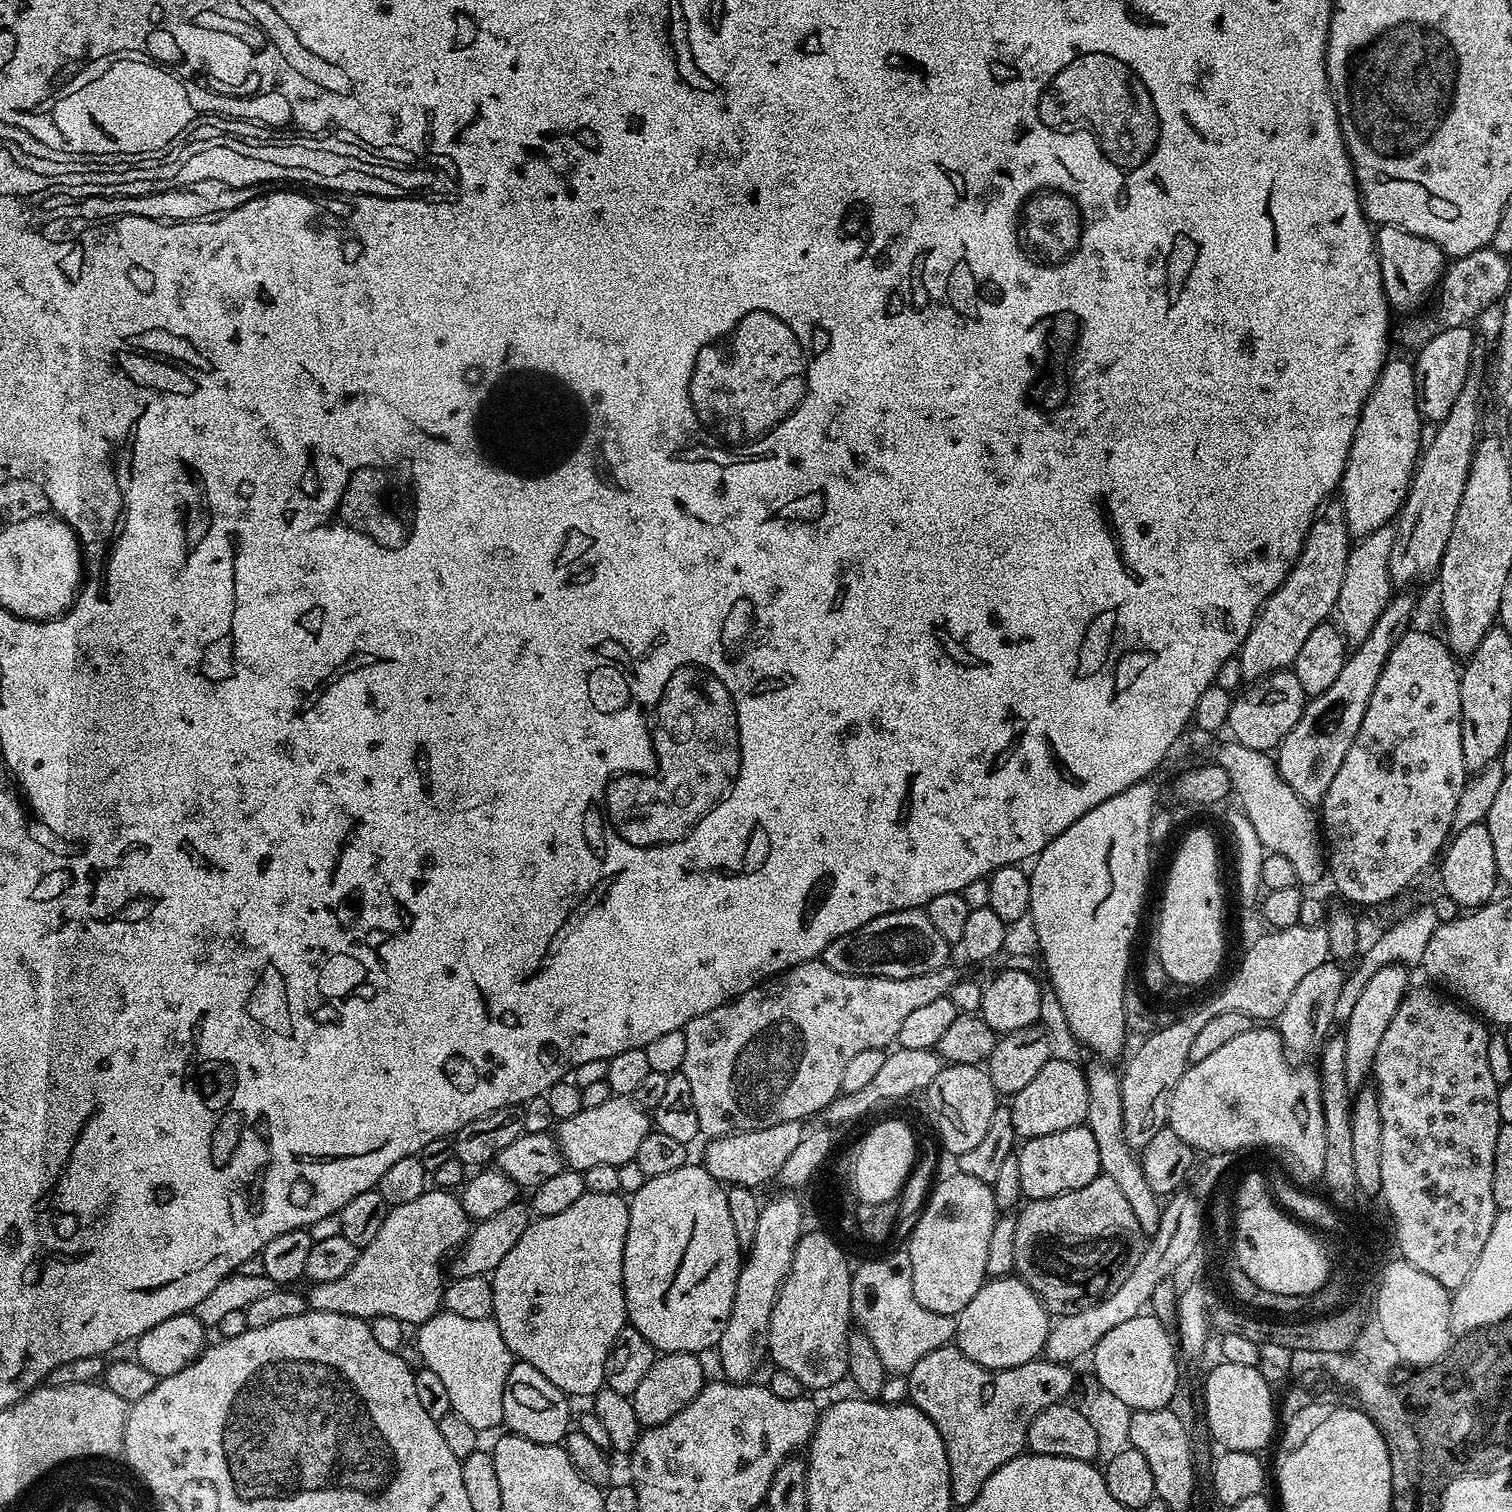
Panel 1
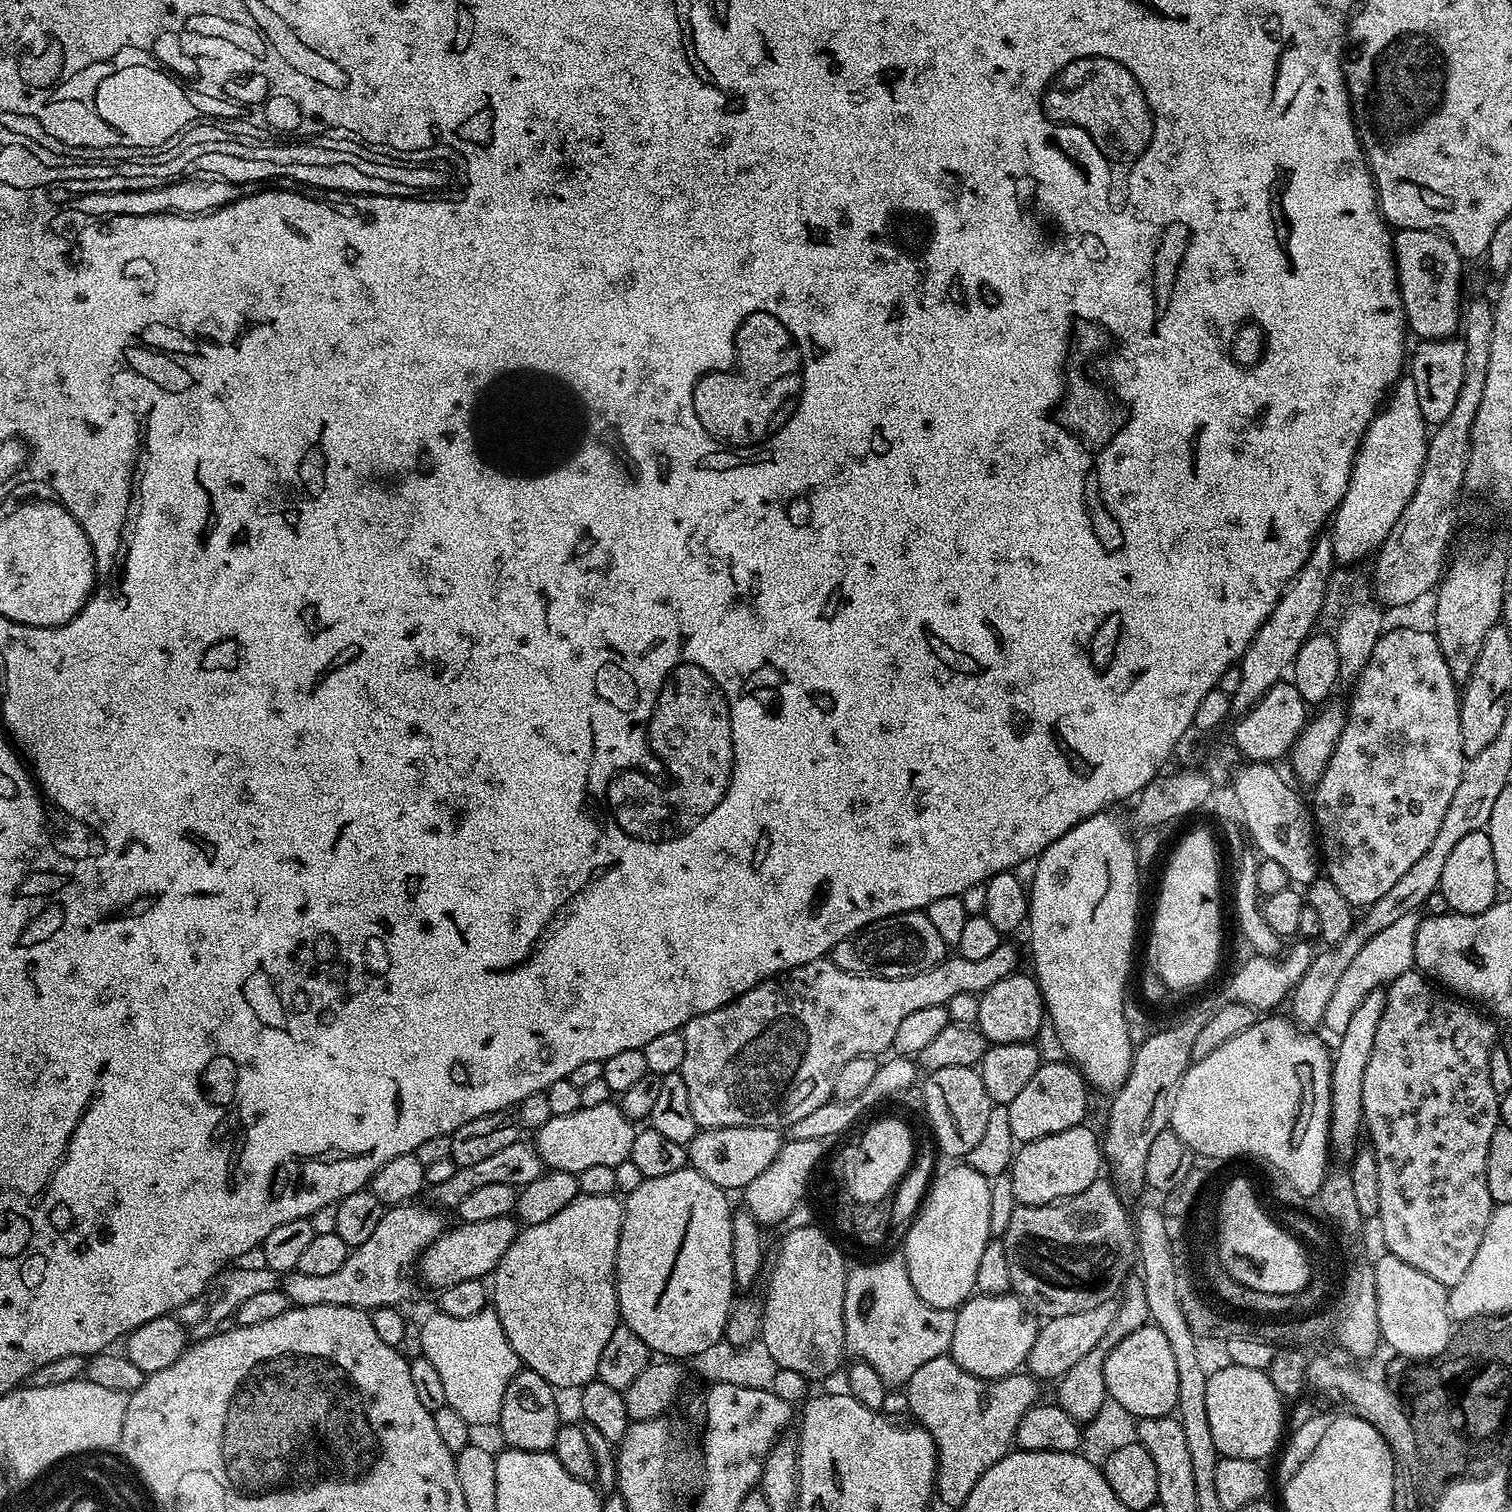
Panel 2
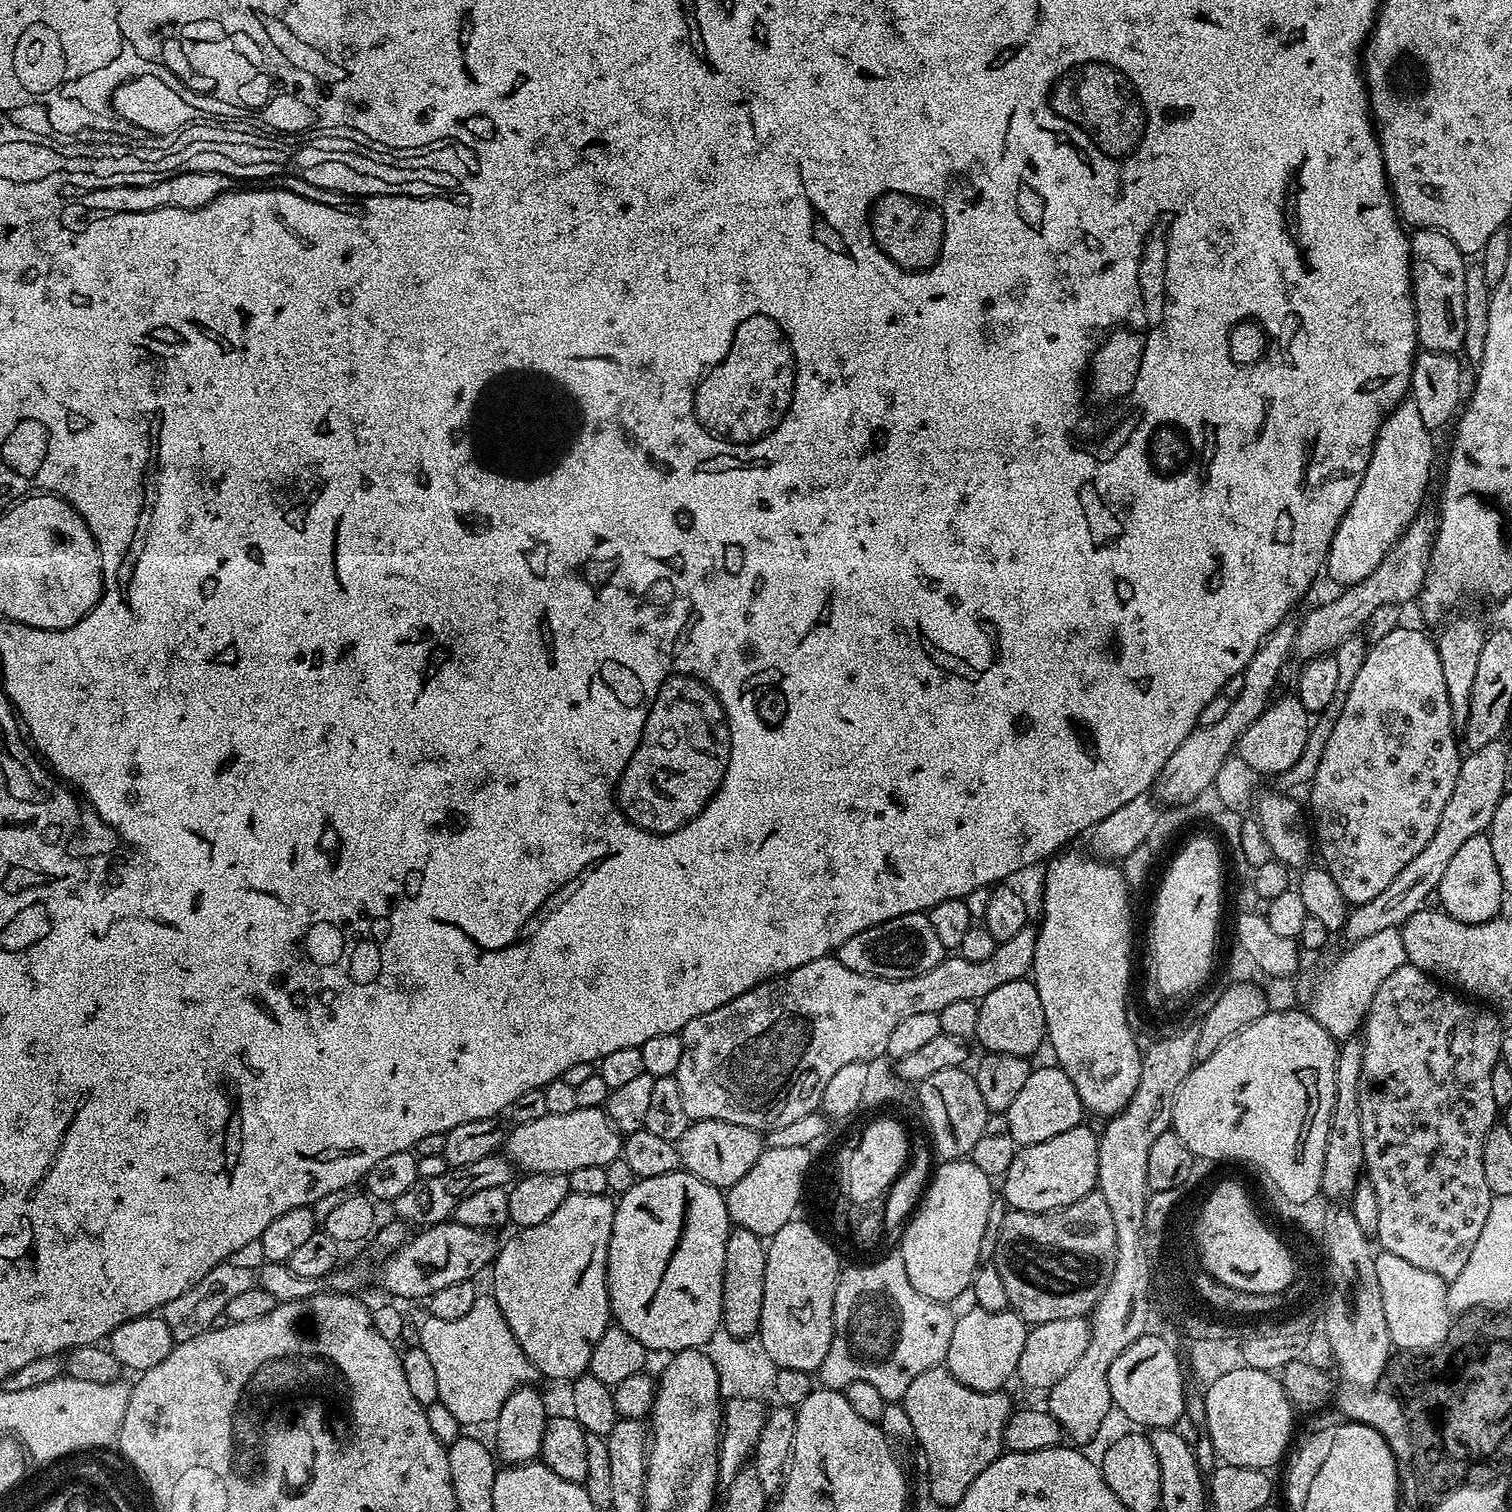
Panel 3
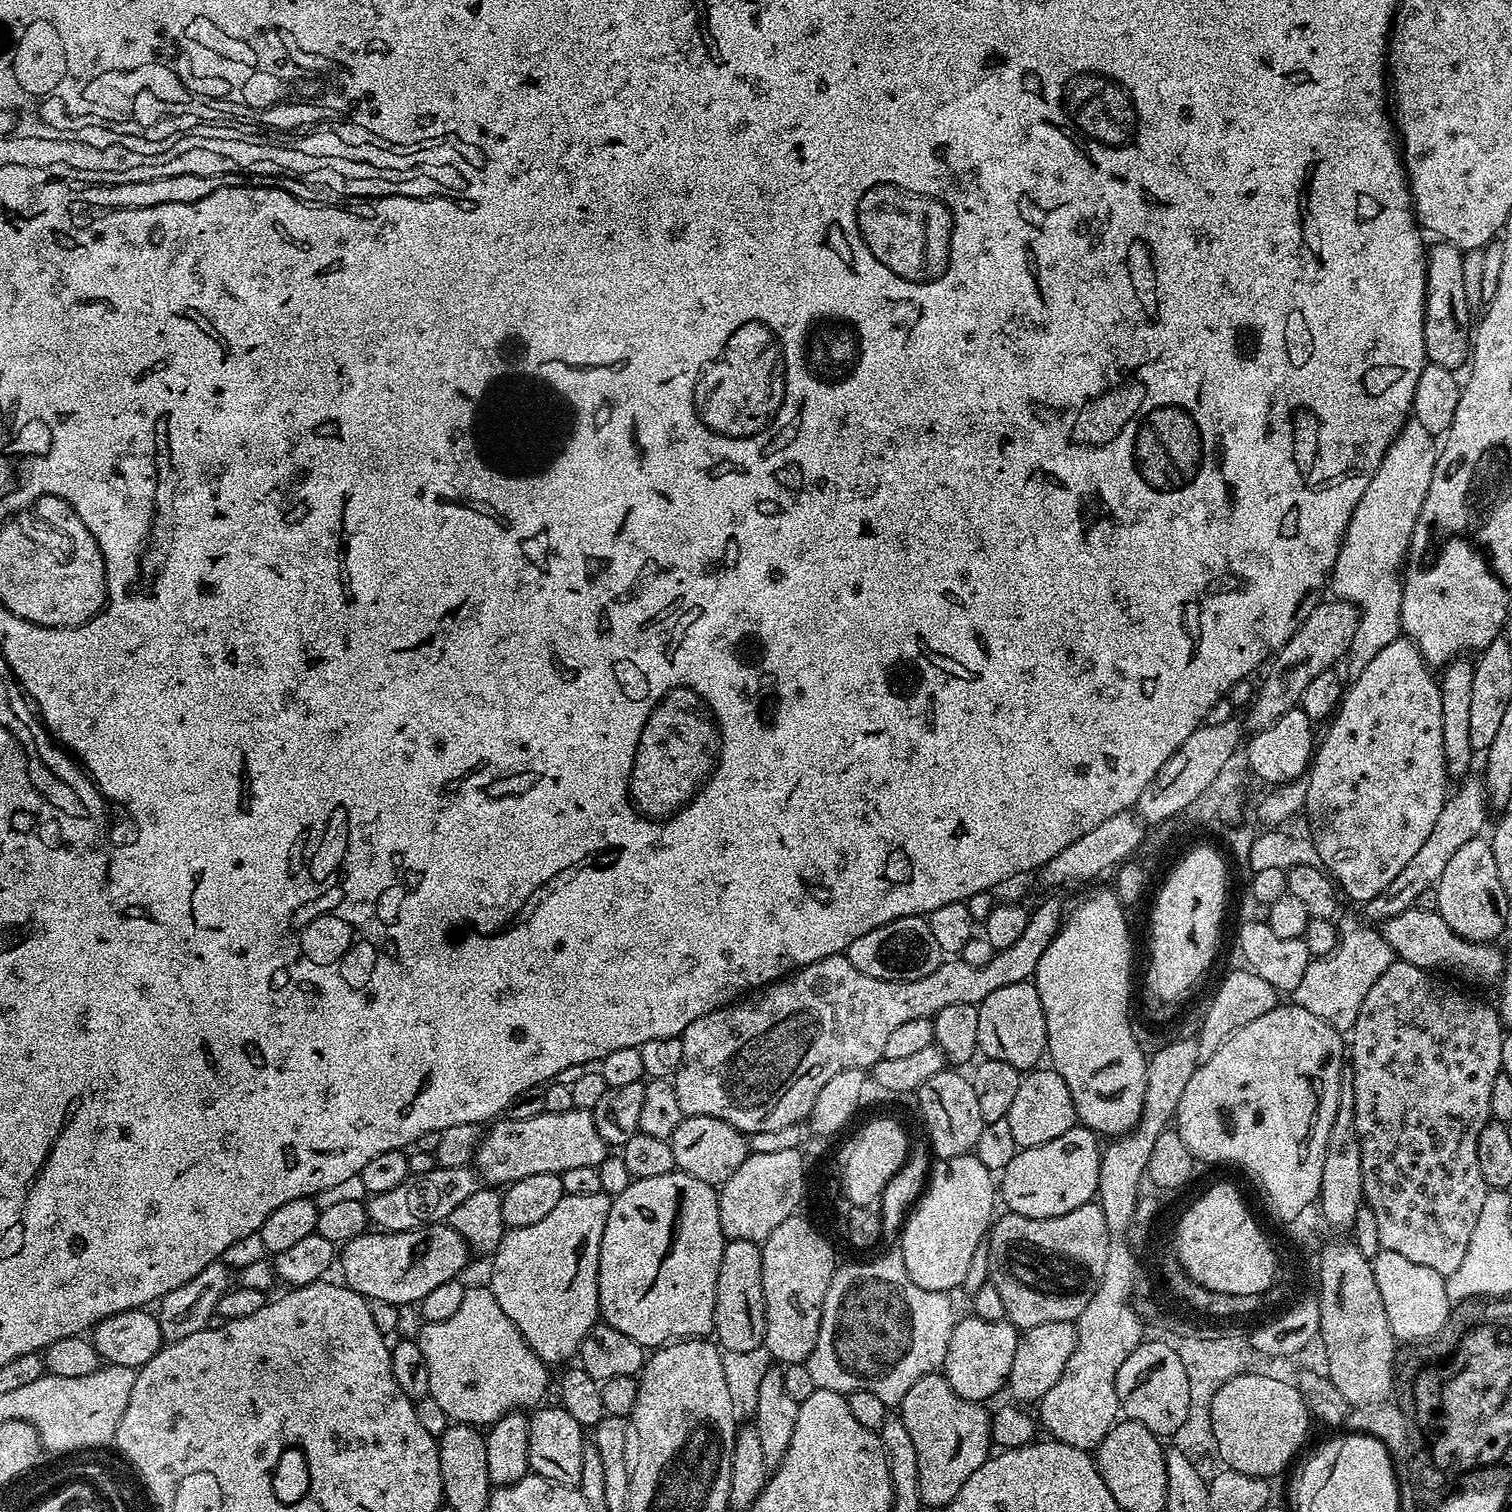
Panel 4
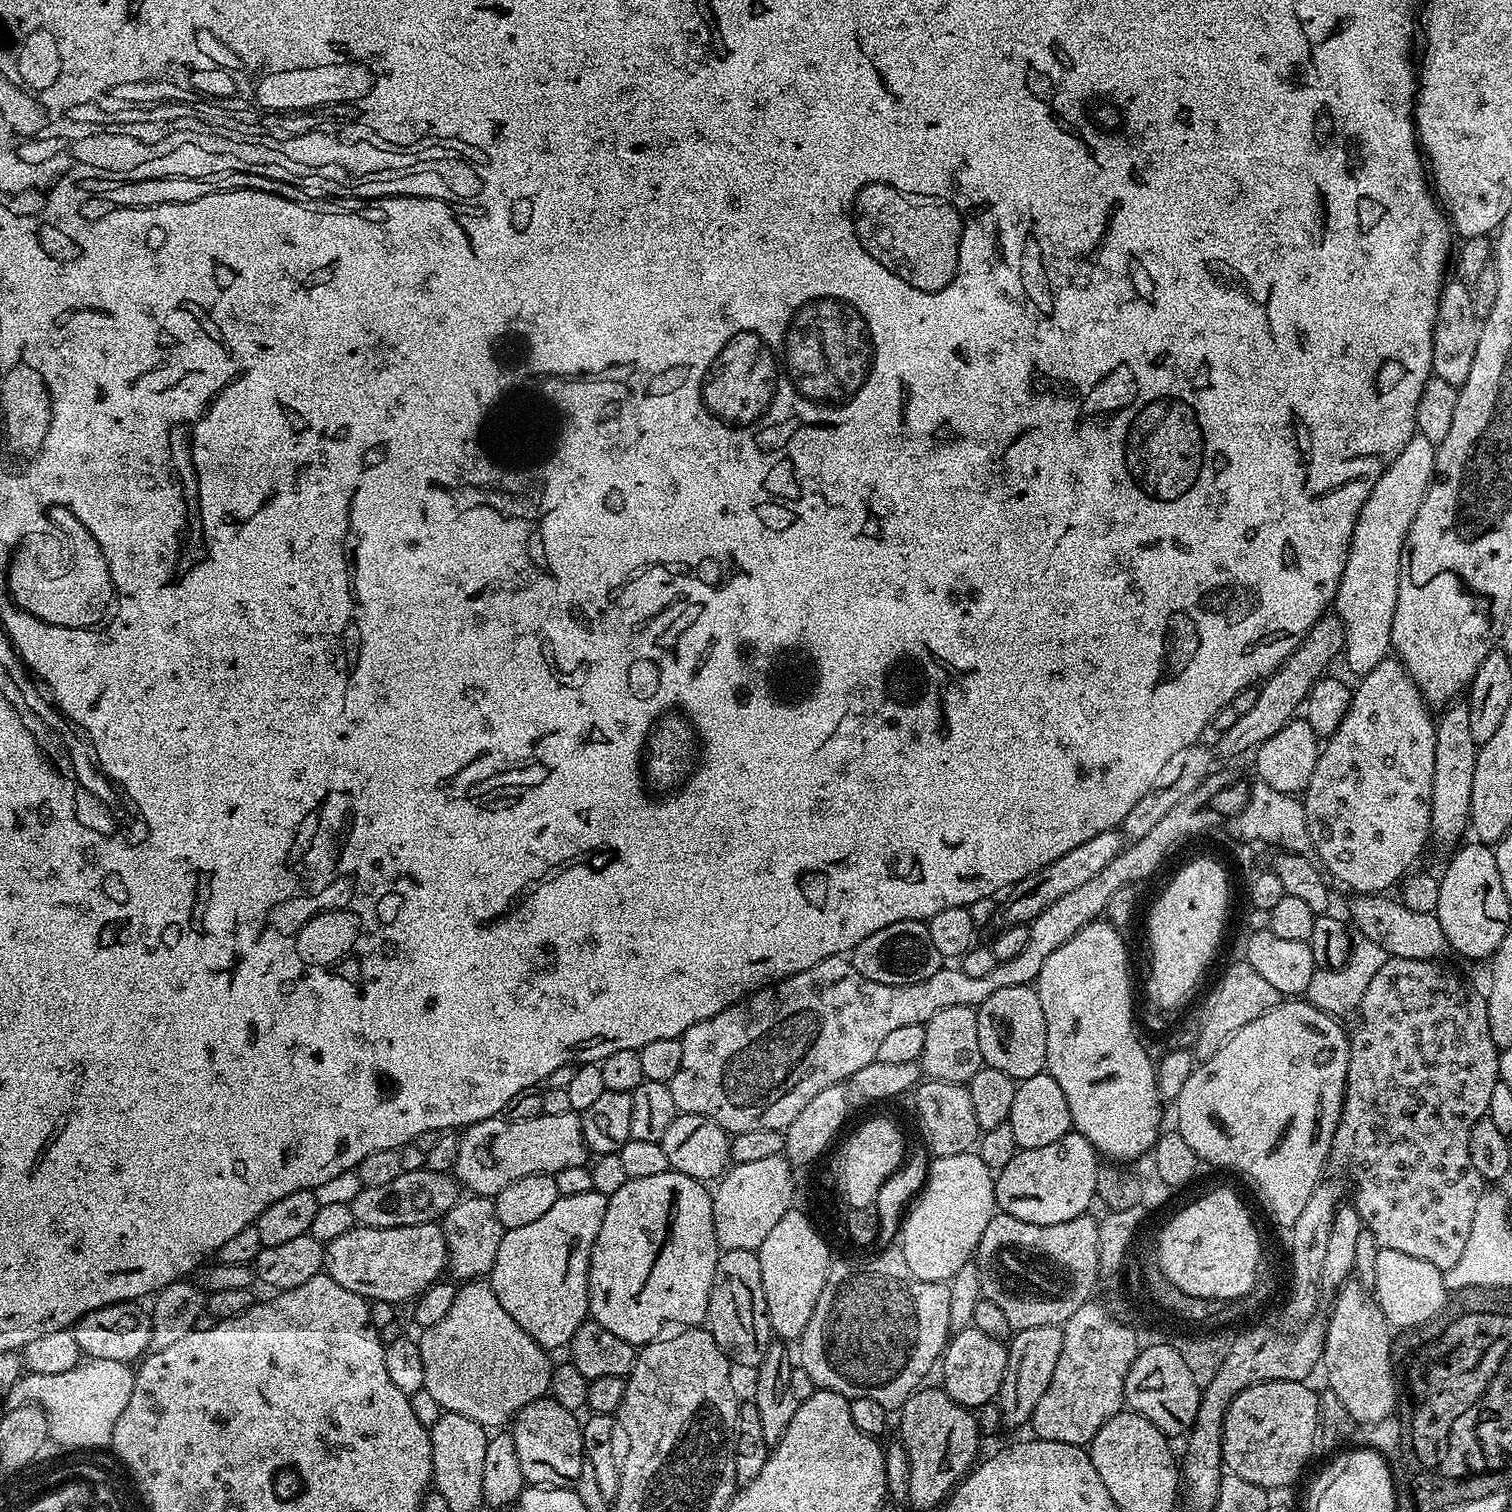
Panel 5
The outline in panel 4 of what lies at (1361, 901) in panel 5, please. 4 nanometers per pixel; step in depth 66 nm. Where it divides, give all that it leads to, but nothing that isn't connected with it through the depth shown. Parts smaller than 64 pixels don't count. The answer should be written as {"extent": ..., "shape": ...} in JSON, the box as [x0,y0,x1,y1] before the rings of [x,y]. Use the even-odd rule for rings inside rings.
{"extent":[1383,906,1506,985],"shape":[[[1413,906],[1402,914],[1387,917],[1383,924],[1385,942],[1389,944],[1395,959],[1410,962],[1410,966],[1429,970],[1445,968],[1464,980],[1473,980],[1476,984],[1493,983],[1492,985],[1495,985],[1506,971],[1504,956],[1496,949],[1495,943],[1467,940],[1454,934],[1454,930],[1446,926],[1446,922],[1437,911],[1431,912]]]}

